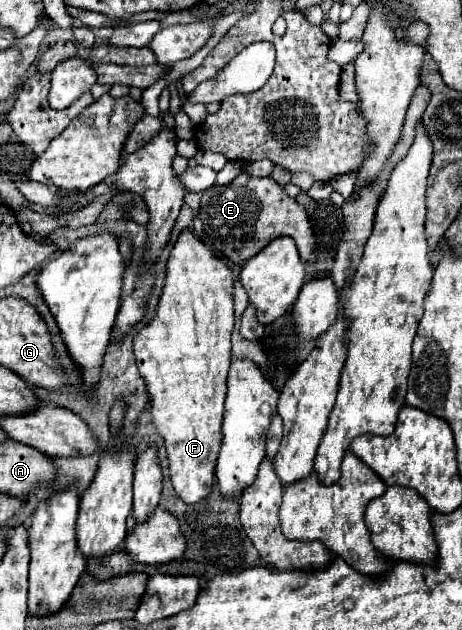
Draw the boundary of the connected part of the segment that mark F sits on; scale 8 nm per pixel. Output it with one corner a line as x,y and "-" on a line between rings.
184,228
166,260
166,280
154,318
134,336
138,370
152,398
152,422
164,440
170,480
176,494
196,504
210,494
214,482
214,462
222,442
222,416
226,400
226,376
230,368
230,334
234,330
234,276
226,262
216,256
190,228

